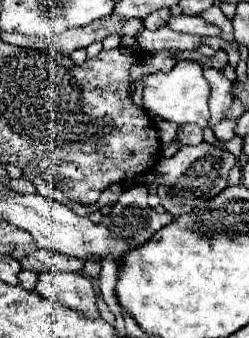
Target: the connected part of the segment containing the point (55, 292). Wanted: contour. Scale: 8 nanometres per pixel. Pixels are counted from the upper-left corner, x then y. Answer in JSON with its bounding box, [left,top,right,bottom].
[35,270,101,318]

